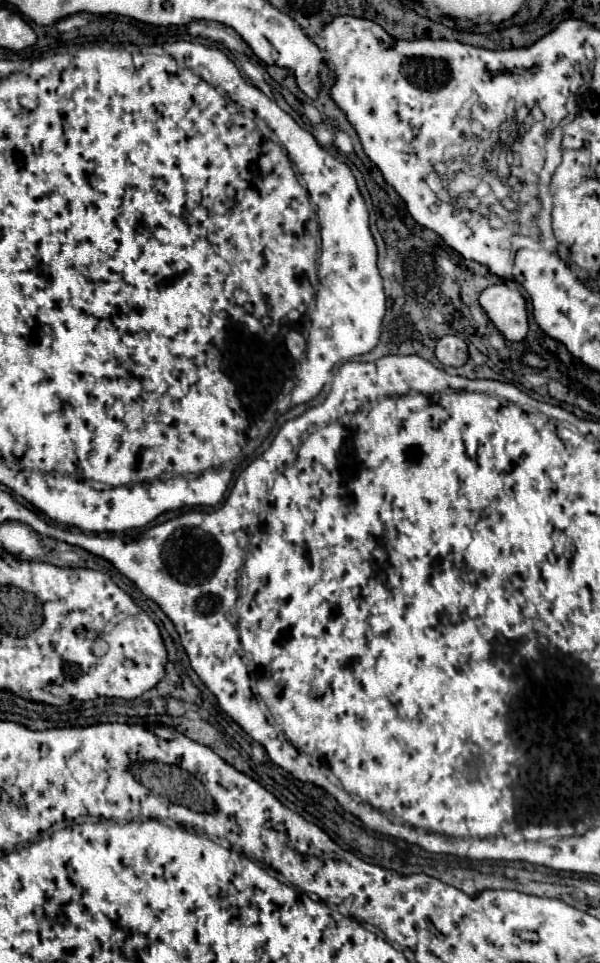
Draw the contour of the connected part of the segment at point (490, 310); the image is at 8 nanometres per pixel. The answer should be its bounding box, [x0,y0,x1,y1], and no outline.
[480,285,528,341]

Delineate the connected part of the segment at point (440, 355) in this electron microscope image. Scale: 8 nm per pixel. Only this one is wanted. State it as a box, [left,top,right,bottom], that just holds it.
[436,335,468,367]

